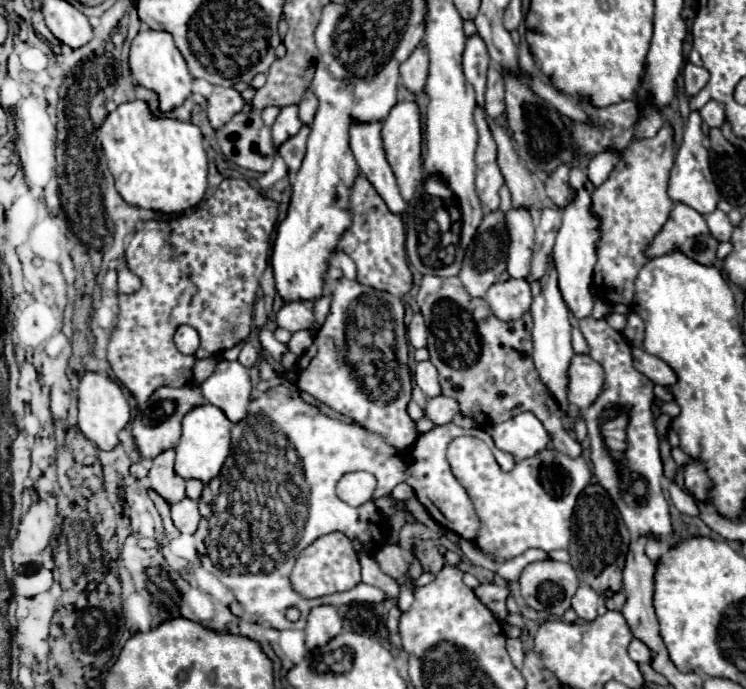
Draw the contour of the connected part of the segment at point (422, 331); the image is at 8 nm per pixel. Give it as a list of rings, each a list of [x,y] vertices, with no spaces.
[[[416,313],[408,325],[408,339],[410,339],[410,345],[414,349],[420,349],[420,347],[426,347],[426,335],[428,335],[428,329],[424,325],[424,319],[420,313]]]

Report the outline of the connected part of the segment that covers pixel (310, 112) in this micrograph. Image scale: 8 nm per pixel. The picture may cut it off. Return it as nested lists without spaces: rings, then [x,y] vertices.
[[[306,91],[304,99],[300,101],[298,107],[300,107],[300,121],[310,127],[310,125],[312,125],[312,119],[314,119],[314,113],[316,113],[316,109],[318,109],[318,99],[314,97],[312,91]]]

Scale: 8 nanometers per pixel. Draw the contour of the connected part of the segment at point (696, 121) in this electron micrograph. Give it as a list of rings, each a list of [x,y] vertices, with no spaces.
[[[692,111],[688,117],[688,125],[684,131],[684,143],[678,149],[674,167],[672,167],[672,177],[668,183],[668,195],[674,203],[684,203],[692,209],[696,209],[700,215],[710,215],[716,209],[718,203],[718,191],[710,173],[710,163],[708,163],[708,149],[702,147],[702,131],[700,131],[700,113]]]

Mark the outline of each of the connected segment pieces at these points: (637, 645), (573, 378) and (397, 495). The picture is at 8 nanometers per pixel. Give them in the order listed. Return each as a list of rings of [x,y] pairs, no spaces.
[[[632,639],[630,641],[628,655],[636,663],[648,663],[648,647],[644,647],[644,643],[640,643],[640,639]]]
[[[574,355],[570,371],[570,393],[568,399],[580,409],[588,409],[602,391],[604,369],[590,355]]]
[[[400,483],[400,485],[396,485],[396,487],[392,489],[390,497],[396,499],[396,501],[406,501],[406,499],[414,497],[414,491],[412,491],[412,487],[408,487],[406,483]]]

